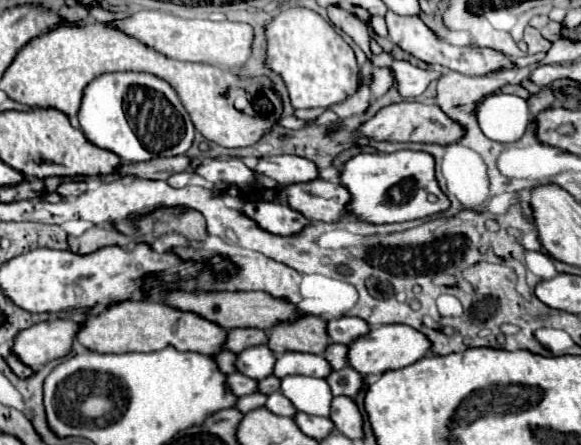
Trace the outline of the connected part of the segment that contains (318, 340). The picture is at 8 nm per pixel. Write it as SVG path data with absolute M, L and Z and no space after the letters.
M303 316L297 322L283 322L269 330L269 348L275 354L309 352L323 354L329 344L327 320Z

